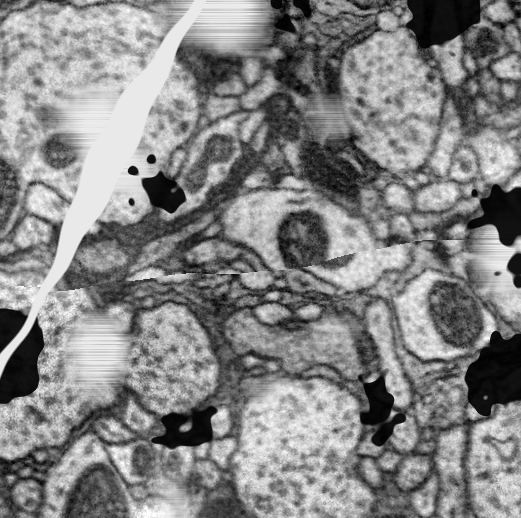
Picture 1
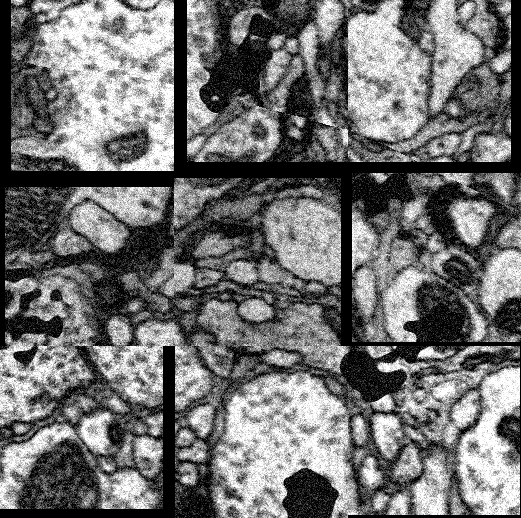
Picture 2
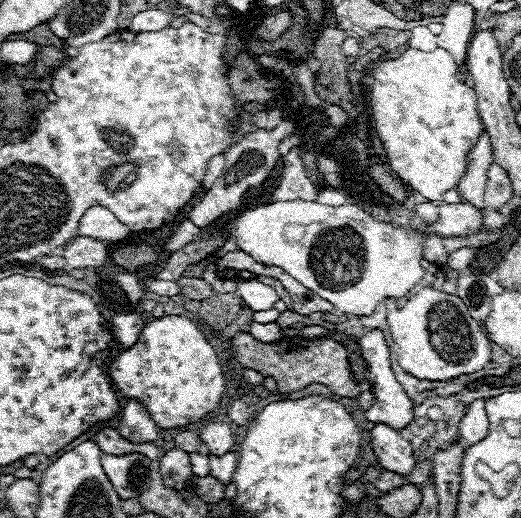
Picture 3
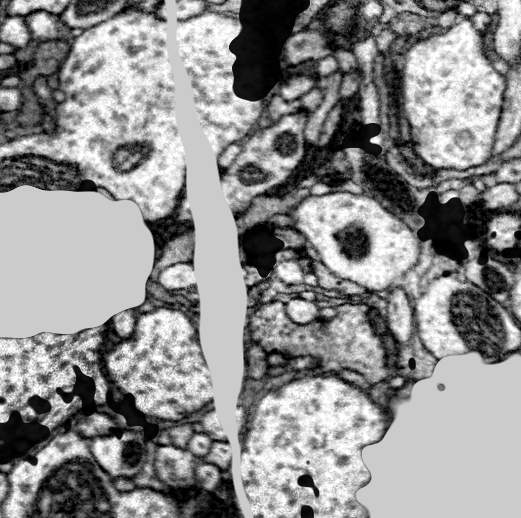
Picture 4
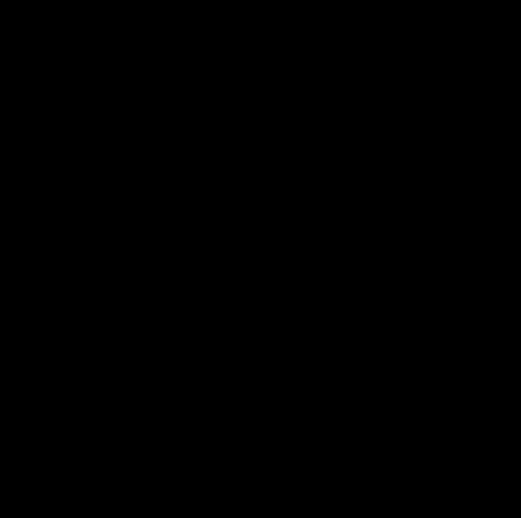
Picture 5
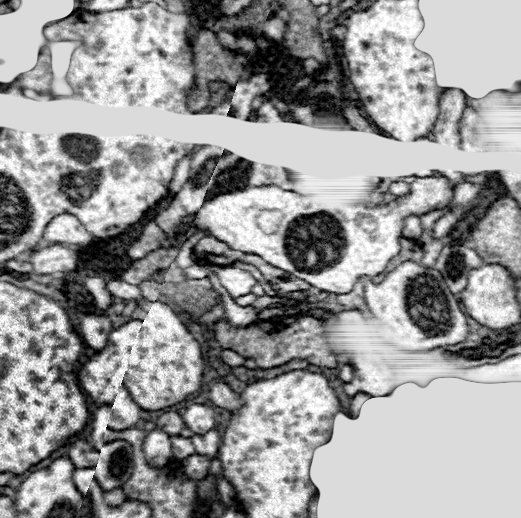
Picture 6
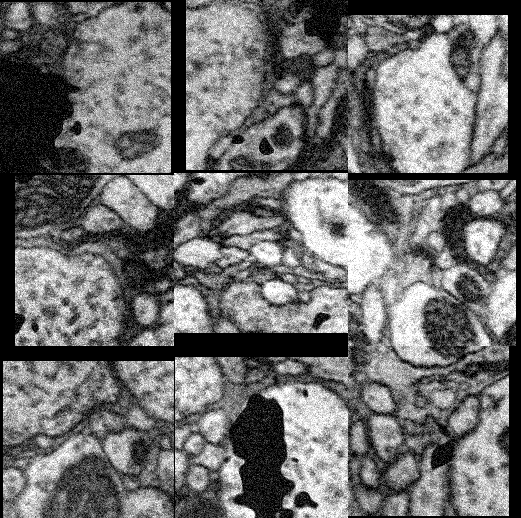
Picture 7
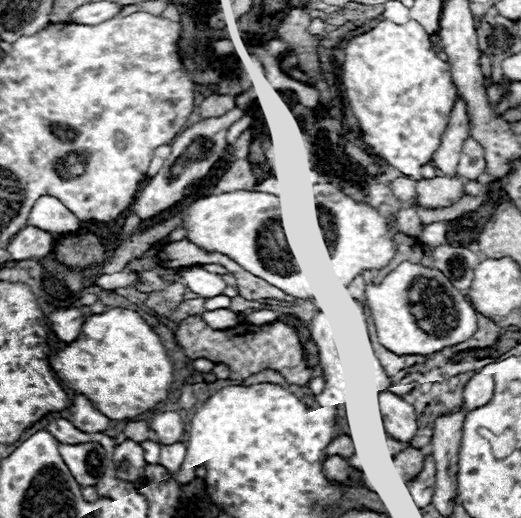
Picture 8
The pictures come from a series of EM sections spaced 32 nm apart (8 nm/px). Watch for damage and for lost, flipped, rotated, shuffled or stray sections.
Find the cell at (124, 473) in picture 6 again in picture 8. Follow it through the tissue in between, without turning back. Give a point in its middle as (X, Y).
(87, 461)

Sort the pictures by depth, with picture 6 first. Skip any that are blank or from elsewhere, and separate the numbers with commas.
6, 3, 8, 1, 4, 7, 2

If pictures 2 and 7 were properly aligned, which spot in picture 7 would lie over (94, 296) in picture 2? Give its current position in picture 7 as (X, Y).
(122, 274)

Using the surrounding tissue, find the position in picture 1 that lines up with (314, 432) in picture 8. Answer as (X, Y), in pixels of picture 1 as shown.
(342, 434)

